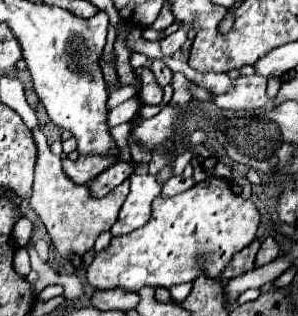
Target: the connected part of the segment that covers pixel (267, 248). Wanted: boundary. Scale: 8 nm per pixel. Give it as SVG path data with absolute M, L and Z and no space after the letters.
M268 237L268 239L260 245L260 251L258 251L258 255L256 255L256 267L266 265L266 263L274 261L276 257L278 257L278 243L276 243L272 237Z

